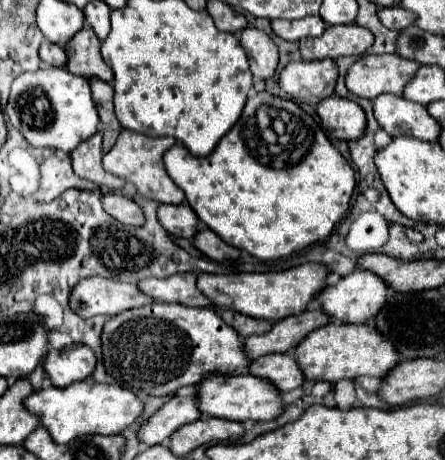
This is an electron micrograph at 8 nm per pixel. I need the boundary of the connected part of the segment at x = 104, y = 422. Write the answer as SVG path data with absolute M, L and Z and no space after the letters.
M92 380L74 382L66 388L36 390L24 398L24 408L38 418L38 422L50 432L56 444L66 444L72 438L86 434L120 434L142 412L140 398L118 384L96 384Z

